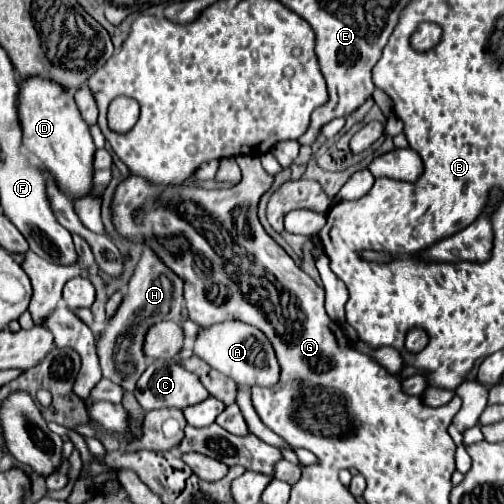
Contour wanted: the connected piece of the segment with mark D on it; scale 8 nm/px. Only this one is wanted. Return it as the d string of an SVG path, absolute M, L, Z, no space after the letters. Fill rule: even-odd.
M38 76L22 78L20 92L18 92L18 120L22 128L24 148L40 158L42 166L50 170L58 186L72 200L78 200L84 194L88 194L94 186L92 160L94 160L96 146L92 142L88 124L80 116L72 90L68 90L60 82L38 78Z

